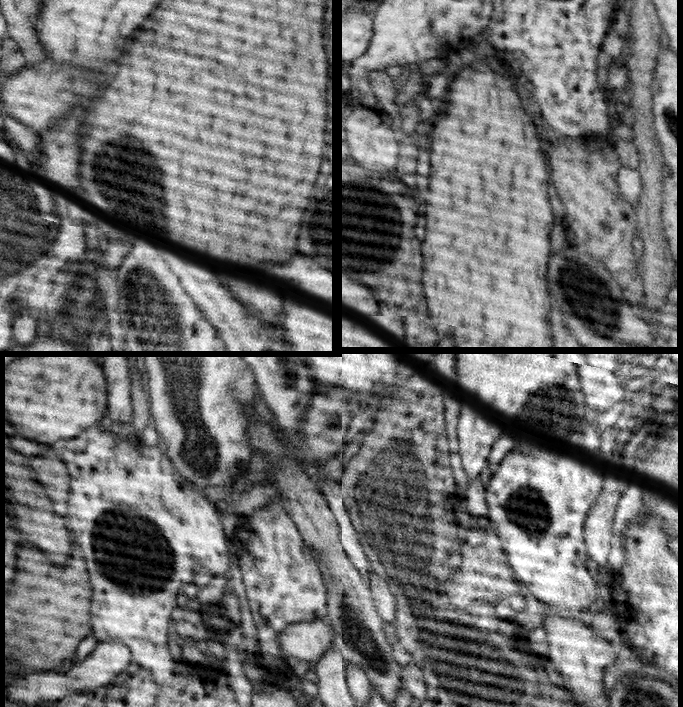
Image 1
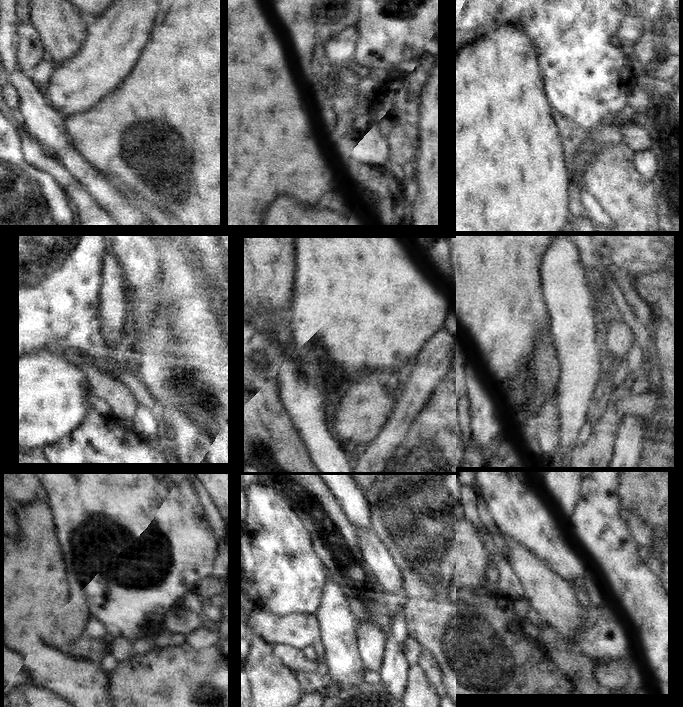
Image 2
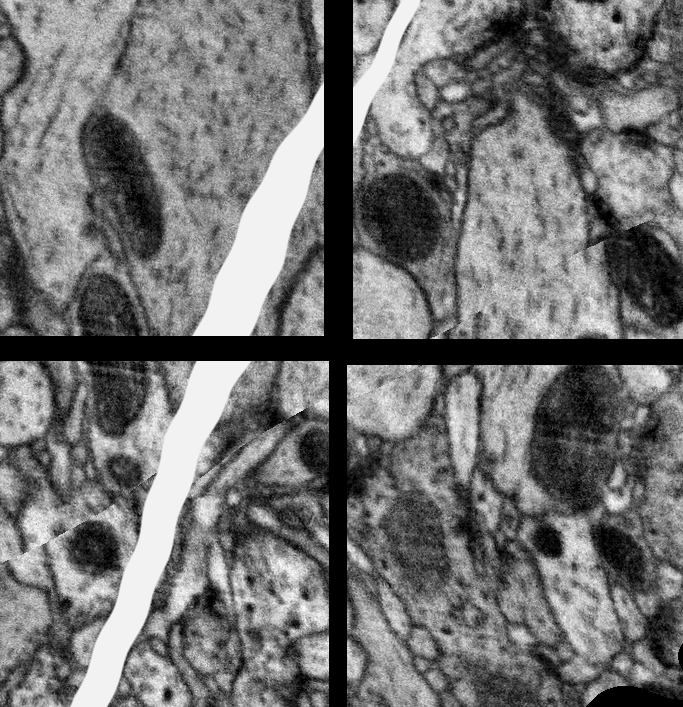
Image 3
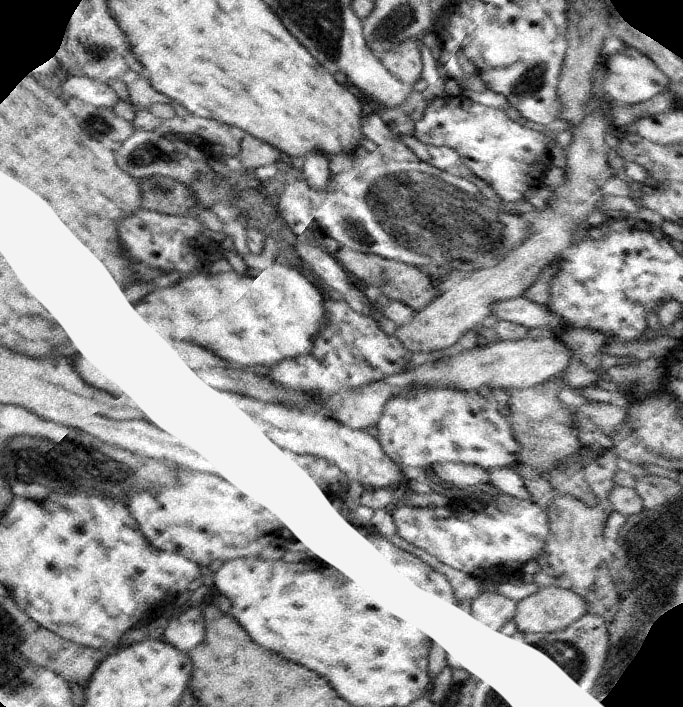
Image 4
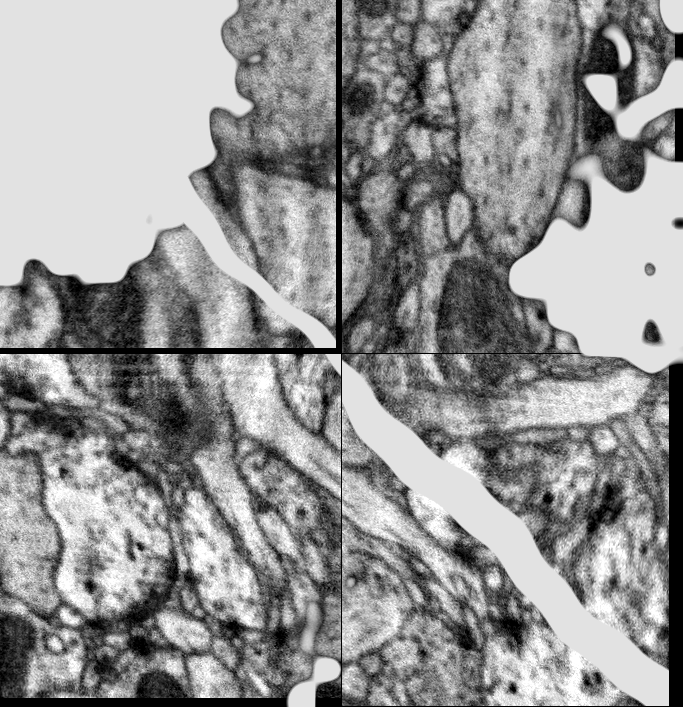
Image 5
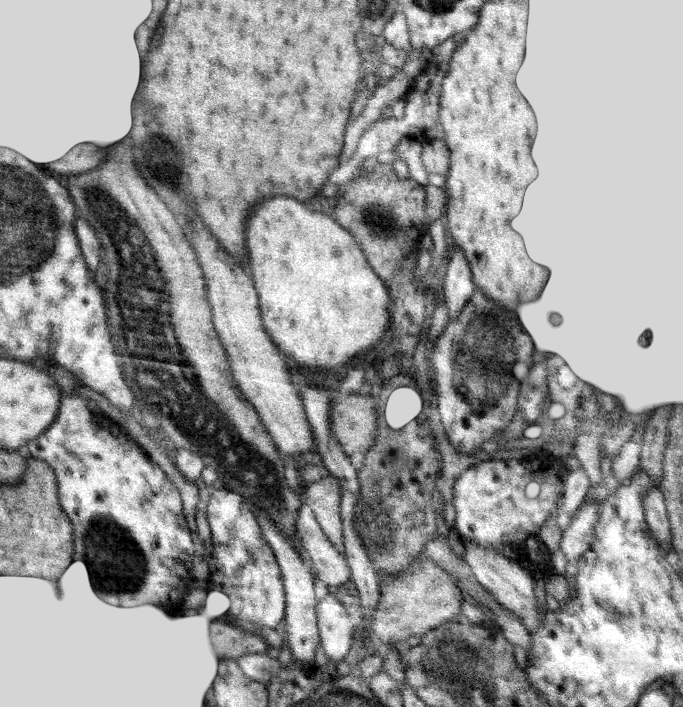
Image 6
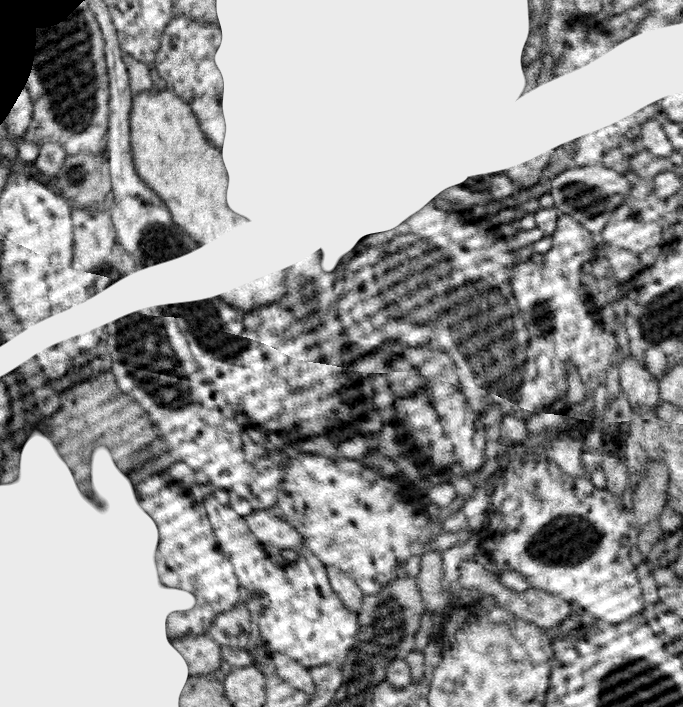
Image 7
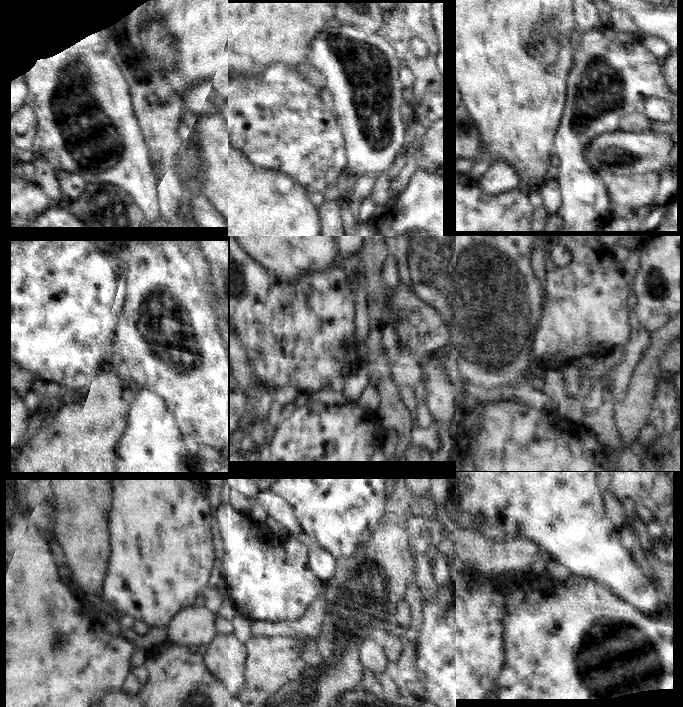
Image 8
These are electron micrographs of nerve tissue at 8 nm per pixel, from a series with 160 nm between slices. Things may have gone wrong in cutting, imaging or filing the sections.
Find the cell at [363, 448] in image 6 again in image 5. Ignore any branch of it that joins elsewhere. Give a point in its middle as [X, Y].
[560, 400]

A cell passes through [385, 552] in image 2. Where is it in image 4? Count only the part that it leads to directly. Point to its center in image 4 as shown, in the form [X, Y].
[457, 473]

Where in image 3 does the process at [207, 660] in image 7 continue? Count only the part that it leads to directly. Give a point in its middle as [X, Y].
[323, 656]

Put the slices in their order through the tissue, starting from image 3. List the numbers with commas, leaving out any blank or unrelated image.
3, 1, 2, 6, 5, 4, 8, 7

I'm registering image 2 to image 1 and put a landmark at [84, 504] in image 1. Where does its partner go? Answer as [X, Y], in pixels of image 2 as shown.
[63, 517]

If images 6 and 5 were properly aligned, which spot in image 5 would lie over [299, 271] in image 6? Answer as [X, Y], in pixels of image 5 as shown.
[313, 254]

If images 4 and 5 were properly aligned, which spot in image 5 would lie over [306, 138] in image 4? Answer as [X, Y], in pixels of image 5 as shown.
[492, 175]

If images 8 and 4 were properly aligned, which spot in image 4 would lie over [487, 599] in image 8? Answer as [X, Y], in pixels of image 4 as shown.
[664, 383]

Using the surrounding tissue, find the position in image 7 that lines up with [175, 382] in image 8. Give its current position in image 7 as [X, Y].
[156, 404]

